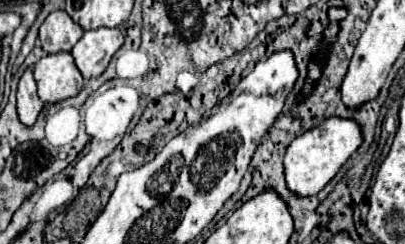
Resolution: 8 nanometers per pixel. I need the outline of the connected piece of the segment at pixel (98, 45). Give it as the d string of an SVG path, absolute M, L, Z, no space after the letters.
M101 27L95 31L85 31L85 35L73 47L71 55L83 79L93 79L107 69L111 57L121 45L123 45L123 35L117 27L115 29Z

